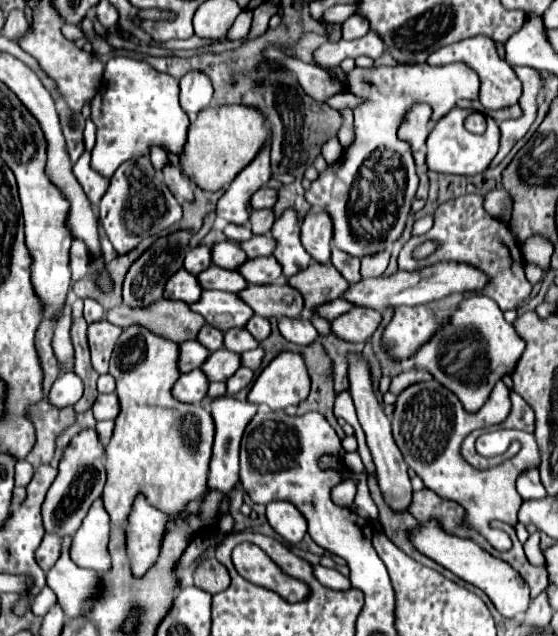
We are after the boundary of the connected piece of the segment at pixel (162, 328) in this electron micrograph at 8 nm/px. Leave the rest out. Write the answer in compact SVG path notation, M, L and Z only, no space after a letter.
M163 298L145 308L129 308L121 304L107 312L107 320L119 328L129 328L135 324L145 326L149 332L171 342L195 340L199 328L205 324L203 316L189 310L187 304Z

